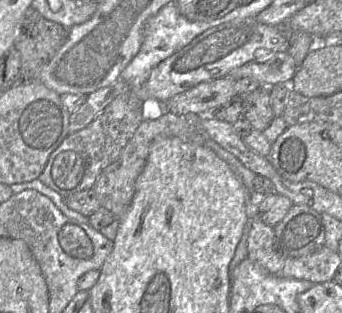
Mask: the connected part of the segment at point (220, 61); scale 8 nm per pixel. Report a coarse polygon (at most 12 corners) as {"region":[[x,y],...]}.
{"region":[[255,18],[211,27],[157,65],[142,101],[288,51],[286,24]]}

